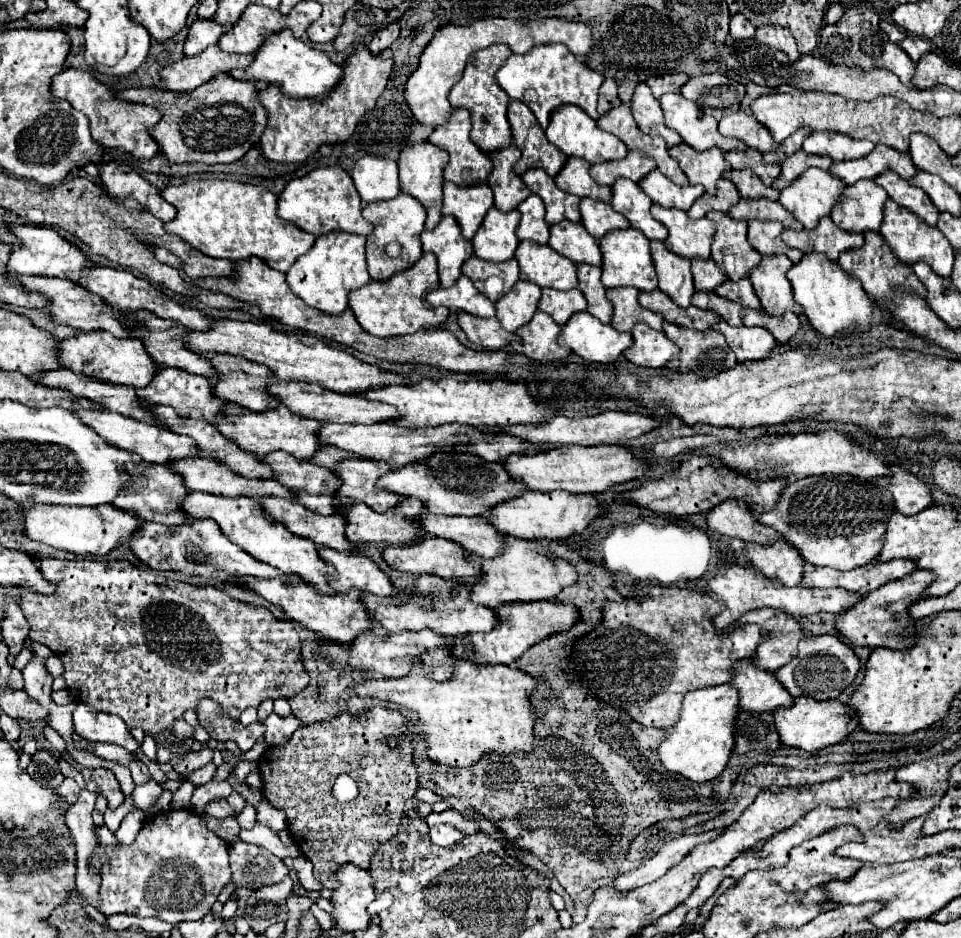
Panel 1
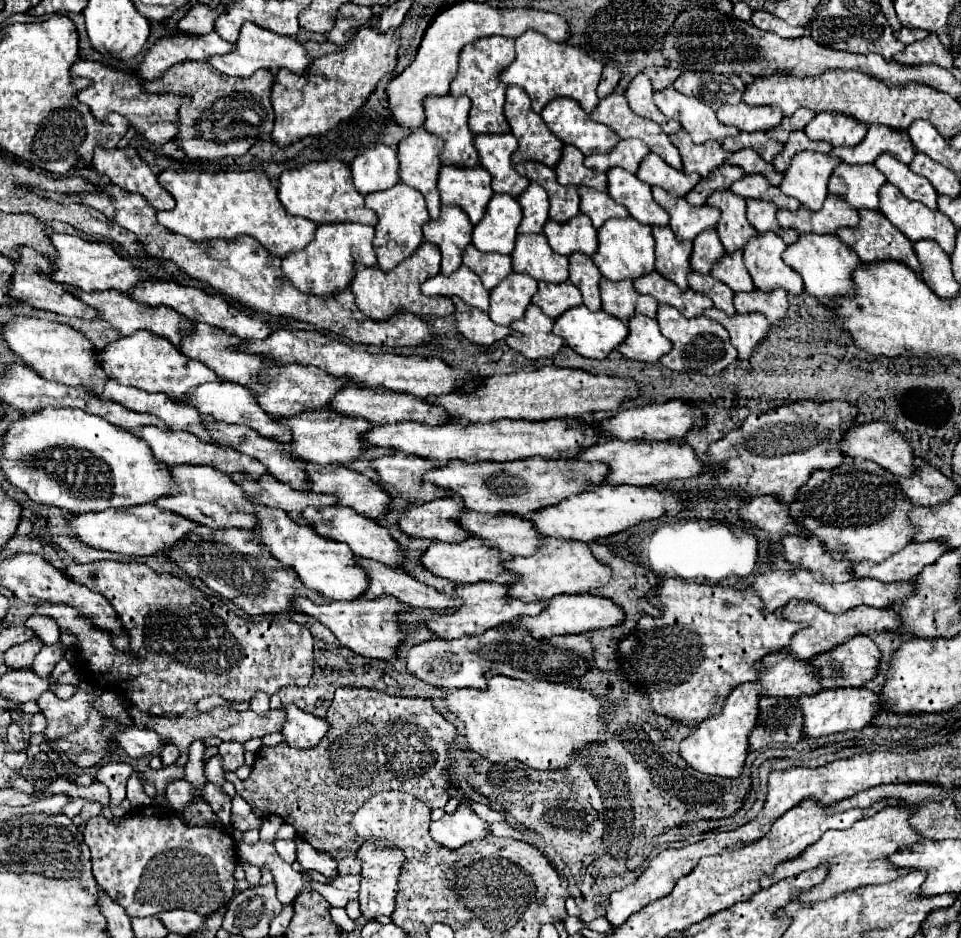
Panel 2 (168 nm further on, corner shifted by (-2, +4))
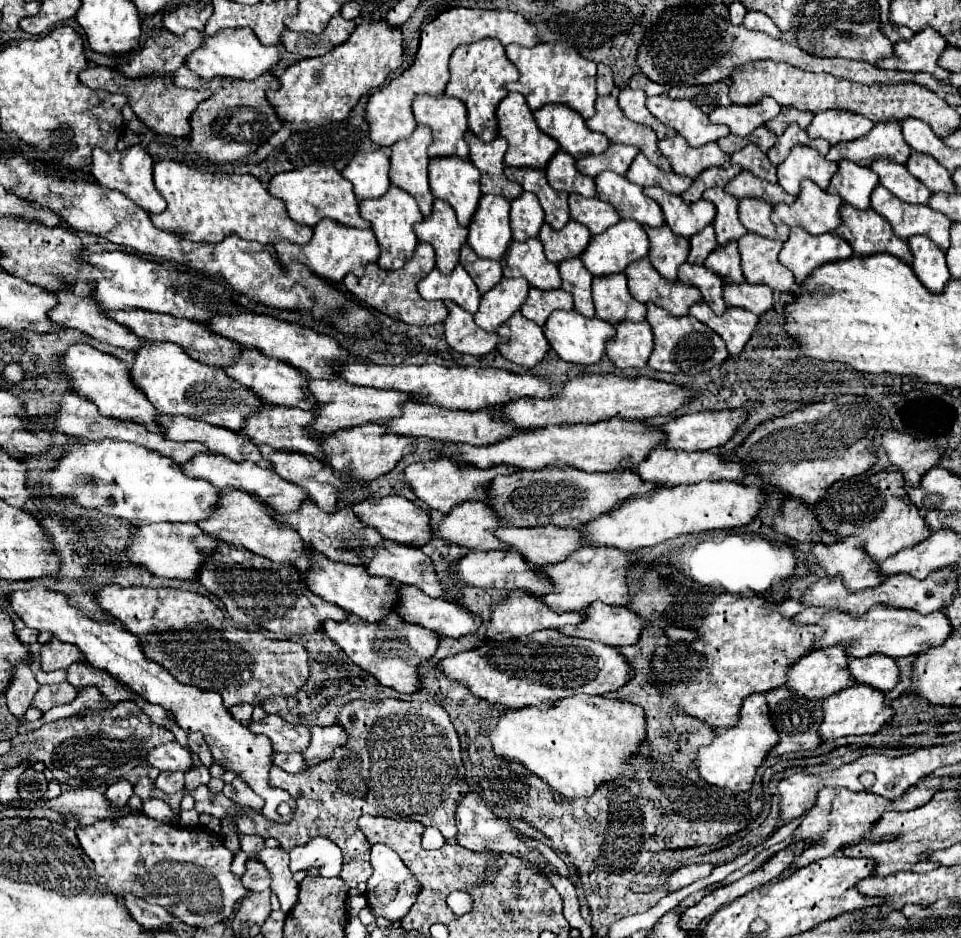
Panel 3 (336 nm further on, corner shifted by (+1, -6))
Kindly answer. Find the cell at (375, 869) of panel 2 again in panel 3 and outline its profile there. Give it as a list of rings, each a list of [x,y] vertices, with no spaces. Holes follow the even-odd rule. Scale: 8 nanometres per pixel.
[[[373,844],[371,864],[373,864],[373,876],[367,882],[367,894],[365,894],[369,908],[373,910],[375,918],[385,918],[389,922],[403,920],[419,896],[421,884],[417,882],[415,874],[403,864],[403,860],[385,844]]]

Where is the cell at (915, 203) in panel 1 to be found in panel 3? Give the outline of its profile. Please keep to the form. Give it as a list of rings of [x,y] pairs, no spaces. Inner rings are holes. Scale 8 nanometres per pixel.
[[[881,158],[871,164],[871,170],[879,176],[879,182],[899,200],[909,204],[929,202],[931,192],[927,190],[927,186],[921,180],[917,180],[913,174],[909,174],[909,170],[903,164],[895,164],[887,158]]]

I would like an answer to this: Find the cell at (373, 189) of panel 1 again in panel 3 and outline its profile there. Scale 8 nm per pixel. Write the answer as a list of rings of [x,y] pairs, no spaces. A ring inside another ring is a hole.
[[[383,150],[363,152],[357,154],[343,170],[343,176],[353,184],[355,196],[359,200],[383,196],[391,182],[389,182],[389,156]]]

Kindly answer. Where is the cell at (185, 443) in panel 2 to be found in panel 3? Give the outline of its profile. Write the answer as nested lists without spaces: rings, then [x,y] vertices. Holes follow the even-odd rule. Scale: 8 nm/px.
[[[197,454],[191,462],[183,464],[181,468],[183,468],[183,472],[185,472],[187,476],[191,476],[191,478],[205,478],[205,480],[209,480],[211,484],[215,484],[215,486],[219,486],[219,488],[239,488],[239,490],[247,490],[247,492],[251,492],[251,494],[257,496],[257,498],[265,500],[265,504],[267,504],[269,508],[275,508],[275,510],[281,512],[281,514],[299,510],[301,504],[303,504],[303,500],[309,498],[307,492],[305,492],[301,486],[297,486],[297,484],[293,484],[293,482],[287,482],[287,480],[283,480],[277,472],[267,470],[267,468],[261,468],[261,466],[257,466],[255,462],[249,462],[249,460],[245,460],[245,462],[233,462],[233,460],[223,458],[223,456],[219,456],[219,454]]]

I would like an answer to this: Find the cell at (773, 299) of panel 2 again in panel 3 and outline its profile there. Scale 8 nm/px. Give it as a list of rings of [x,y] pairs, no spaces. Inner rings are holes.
[[[725,282],[723,300],[729,308],[739,306],[757,316],[765,314],[773,306],[773,290],[767,284],[751,284],[751,282]]]

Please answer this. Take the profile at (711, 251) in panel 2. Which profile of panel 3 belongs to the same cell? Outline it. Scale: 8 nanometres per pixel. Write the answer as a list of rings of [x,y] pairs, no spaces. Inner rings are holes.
[[[709,224],[701,232],[691,236],[691,250],[689,250],[687,262],[701,266],[705,262],[707,254],[711,254],[711,250],[715,250],[715,246],[717,246],[715,230],[713,230],[713,224]]]

